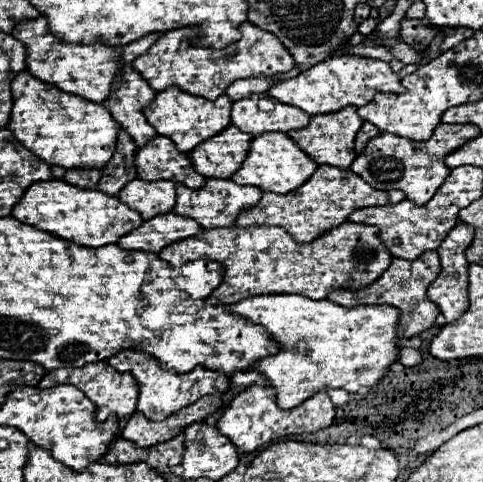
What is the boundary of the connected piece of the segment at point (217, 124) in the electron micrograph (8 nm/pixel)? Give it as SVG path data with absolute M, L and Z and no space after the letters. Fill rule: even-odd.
M168 87L156 93L154 101L144 109L144 117L158 131L158 135L170 137L180 151L190 153L196 145L200 145L208 137L214 137L216 133L222 133L230 125L230 109L232 99L228 95L220 95L216 101L208 101L204 97L184 93L176 87Z

